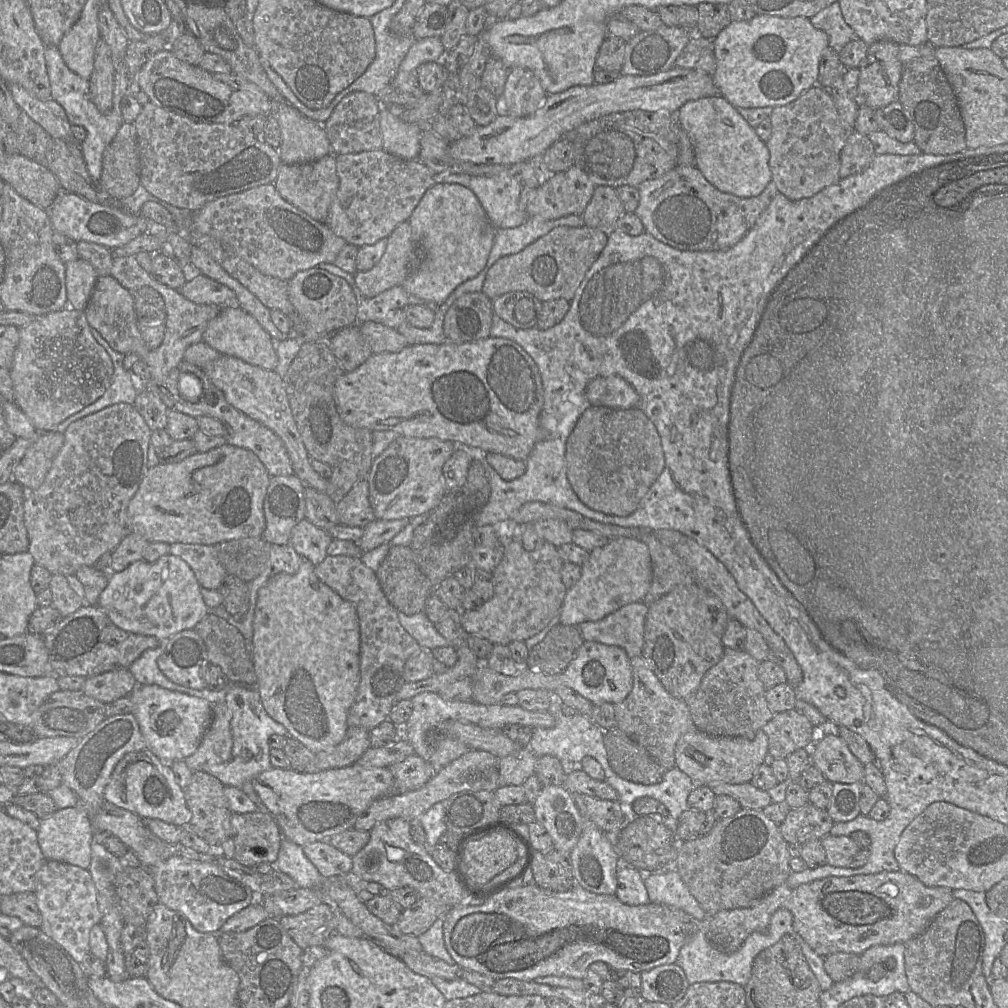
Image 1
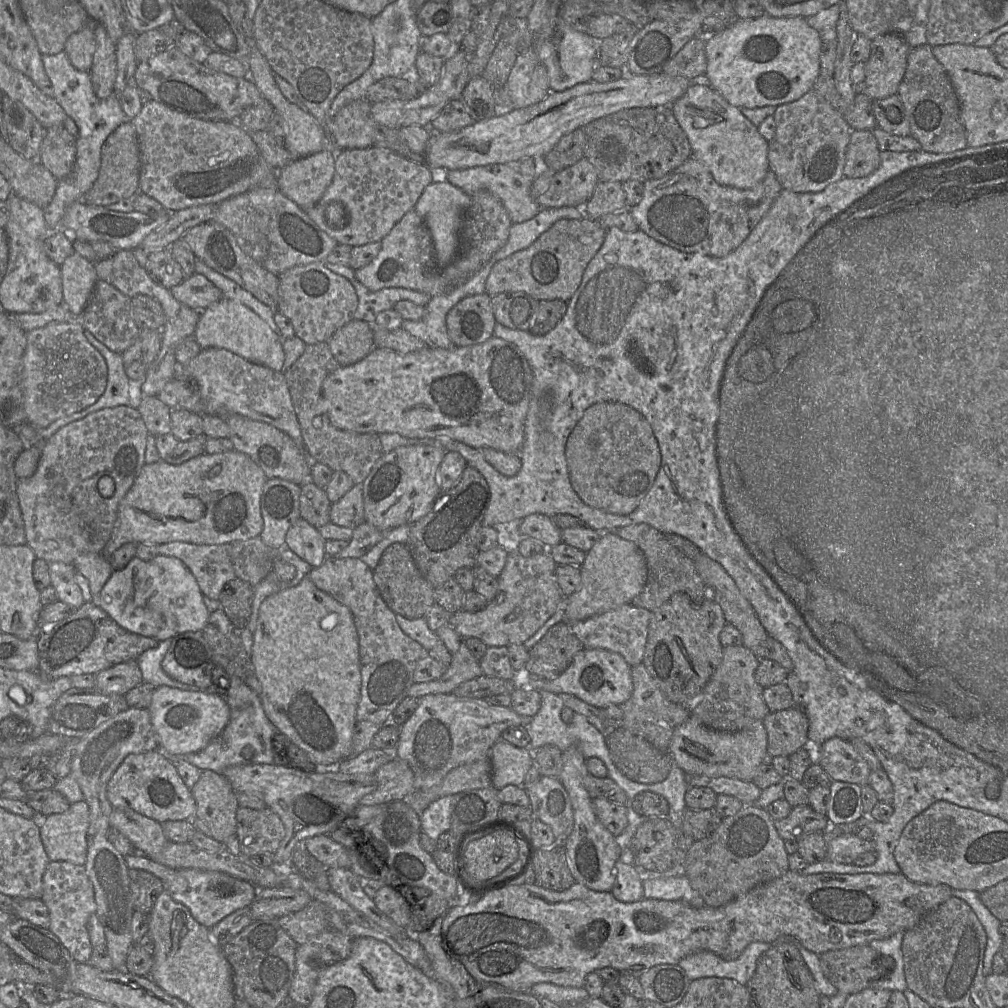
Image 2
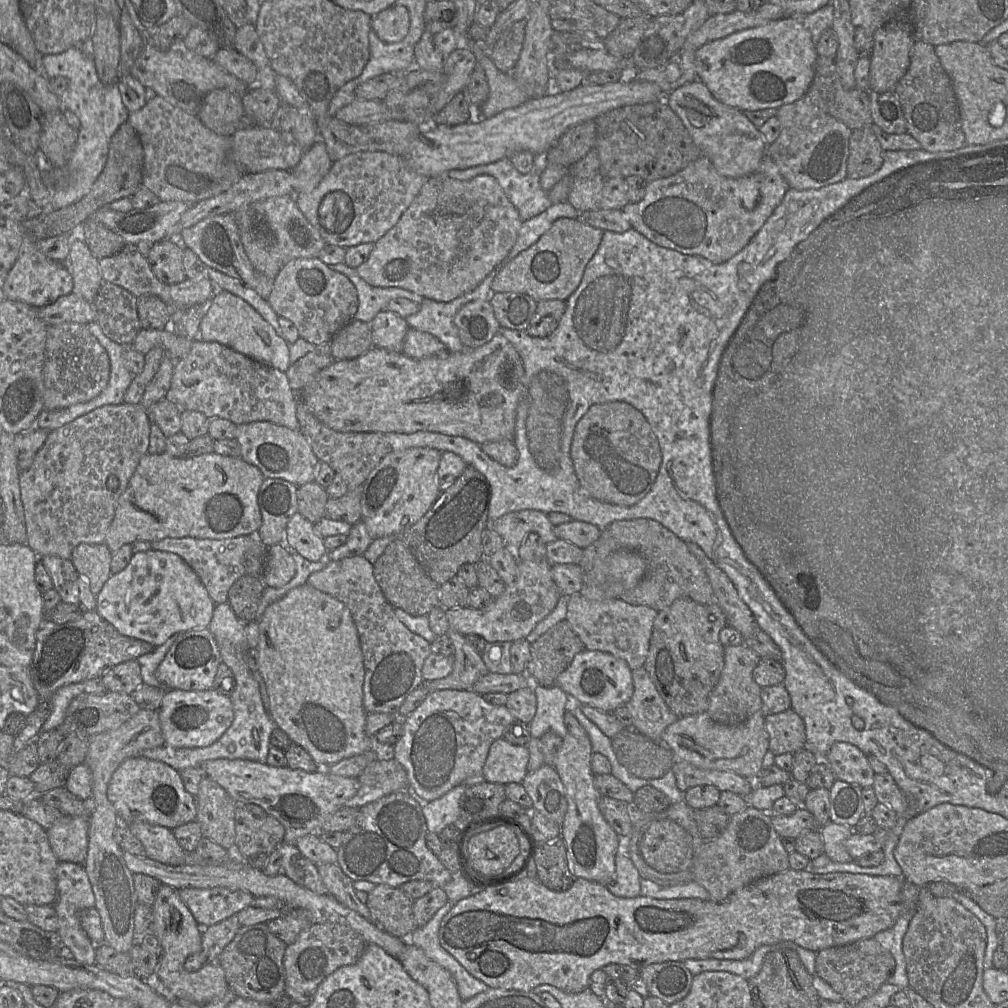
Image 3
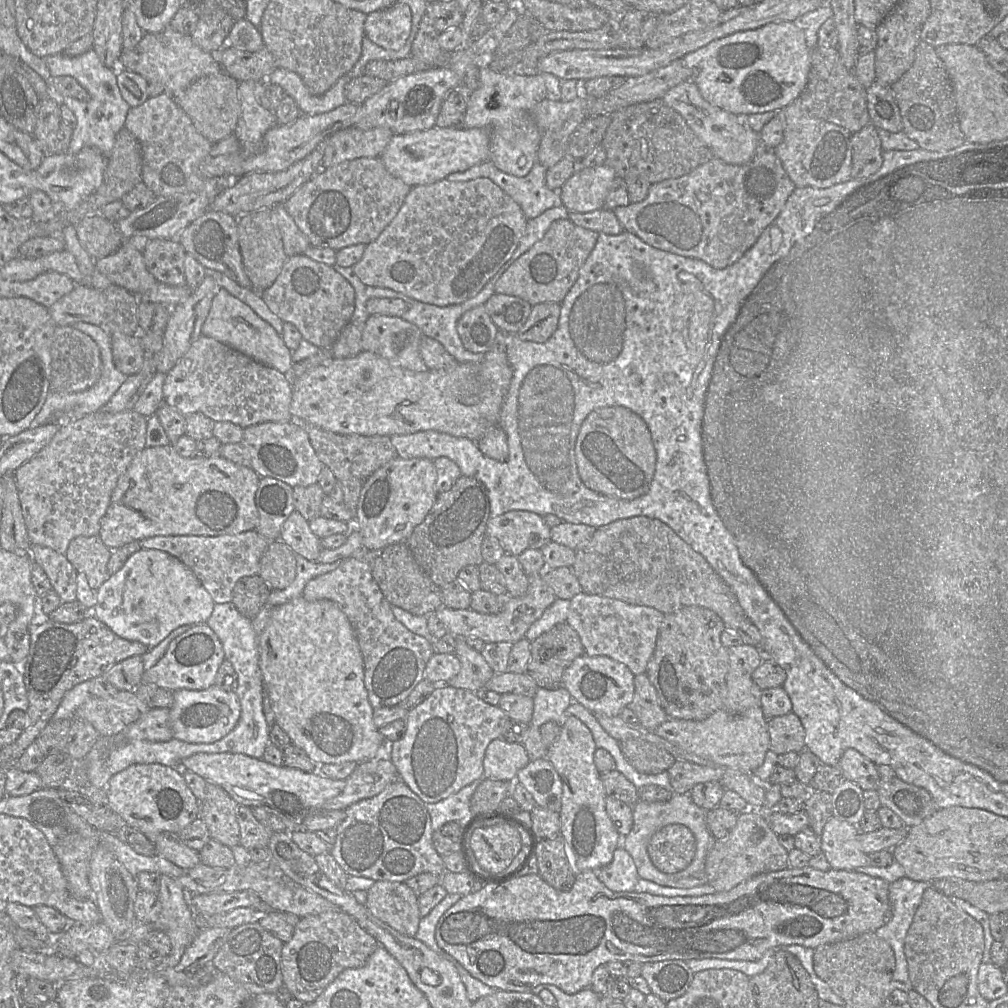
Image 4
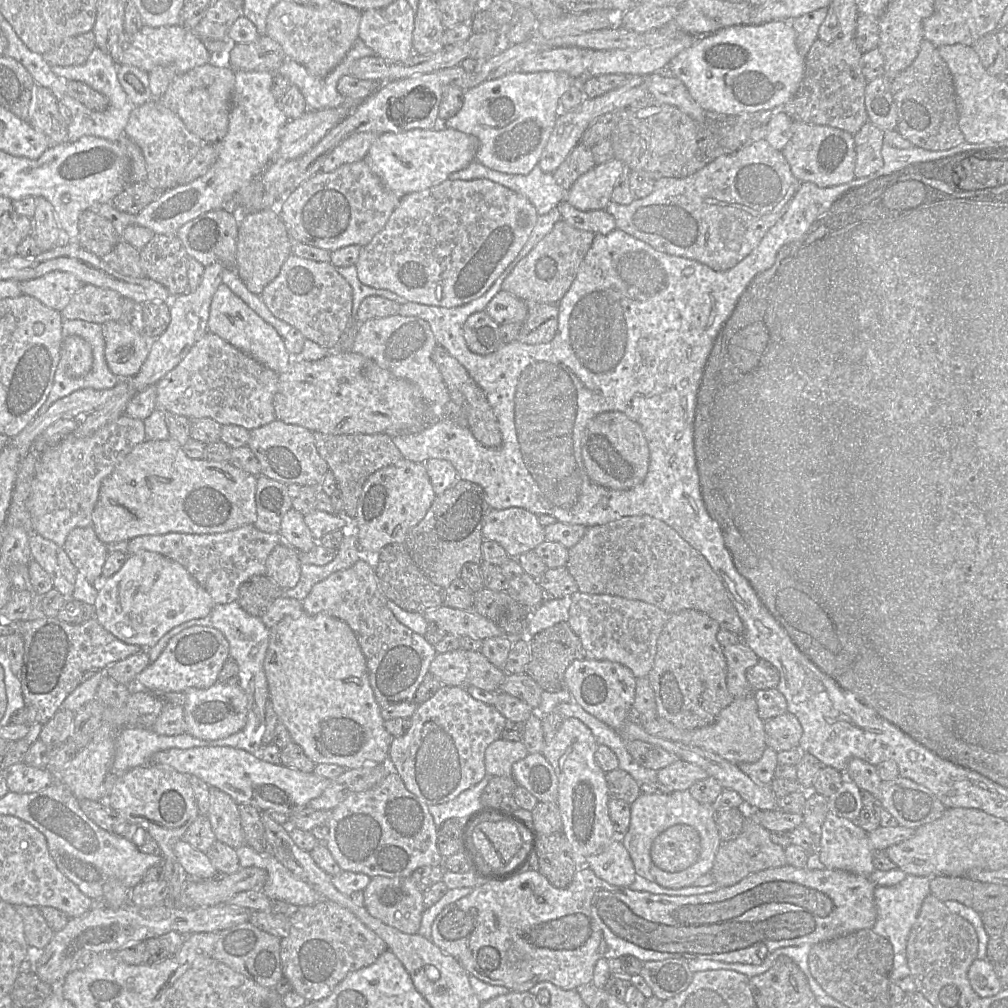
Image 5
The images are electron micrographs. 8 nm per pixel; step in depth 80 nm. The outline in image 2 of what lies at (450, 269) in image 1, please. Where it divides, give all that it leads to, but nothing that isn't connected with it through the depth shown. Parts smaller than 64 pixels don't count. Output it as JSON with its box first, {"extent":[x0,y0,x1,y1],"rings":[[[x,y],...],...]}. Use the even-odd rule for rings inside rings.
{"extent":[414,181,472,271],"rings":[[[448,181],[433,182],[428,185],[418,199],[414,210],[428,227],[434,245],[435,264],[440,271],[446,270],[462,256],[461,229],[464,214],[472,198]]]}

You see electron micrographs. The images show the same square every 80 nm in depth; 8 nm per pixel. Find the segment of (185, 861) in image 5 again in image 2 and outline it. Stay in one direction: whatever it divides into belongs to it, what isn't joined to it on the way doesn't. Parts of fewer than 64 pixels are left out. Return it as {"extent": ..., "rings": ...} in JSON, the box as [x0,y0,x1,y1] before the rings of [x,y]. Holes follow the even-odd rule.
{"extent":[109,809,168,858],"rings":[[[113,809],[109,823],[131,841],[138,853],[149,858],[159,853],[168,841],[161,823],[132,809]]]}

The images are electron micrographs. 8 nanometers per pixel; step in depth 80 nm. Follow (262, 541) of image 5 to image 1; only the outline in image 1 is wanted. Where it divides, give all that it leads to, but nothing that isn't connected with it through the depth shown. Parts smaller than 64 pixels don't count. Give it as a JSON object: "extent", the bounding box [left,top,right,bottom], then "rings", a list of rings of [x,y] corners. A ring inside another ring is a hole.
{"extent":[169,544,227,590],"rings":[[[170,544],[169,554],[180,557],[194,572],[200,586],[217,590],[227,575],[220,563],[215,545]]]}

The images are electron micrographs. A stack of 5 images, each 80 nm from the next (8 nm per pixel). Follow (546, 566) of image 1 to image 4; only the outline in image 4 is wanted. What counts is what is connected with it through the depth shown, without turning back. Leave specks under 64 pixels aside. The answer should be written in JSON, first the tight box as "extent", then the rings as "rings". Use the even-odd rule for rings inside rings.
{"extent":[436,573,557,643],"rings":[[[542,573],[529,575],[527,592],[520,597],[505,597],[505,605],[497,614],[483,614],[469,609],[451,609],[445,606],[436,610],[436,616],[445,624],[449,633],[456,637],[479,638],[485,643],[512,642],[516,643],[525,637],[530,626],[537,621],[550,607],[557,596],[547,585]]]}

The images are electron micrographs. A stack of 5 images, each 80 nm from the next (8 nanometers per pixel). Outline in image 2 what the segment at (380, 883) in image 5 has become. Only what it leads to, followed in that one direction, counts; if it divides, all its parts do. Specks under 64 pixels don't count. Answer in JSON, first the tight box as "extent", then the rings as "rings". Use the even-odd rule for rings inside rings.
{"extent":[371,885,411,928],"rings":[[[387,885],[380,887],[371,898],[375,906],[396,925],[406,928],[411,918],[411,905],[397,888]]]}

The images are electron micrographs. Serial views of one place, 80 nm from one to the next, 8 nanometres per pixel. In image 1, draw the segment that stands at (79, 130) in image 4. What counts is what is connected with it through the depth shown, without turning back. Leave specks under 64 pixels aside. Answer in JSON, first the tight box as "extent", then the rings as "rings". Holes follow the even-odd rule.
{"extent":[45,47,123,182],"rings":[[[46,47],[45,64],[51,87],[51,99],[58,102],[66,112],[70,125],[79,125],[86,129],[86,137],[80,143],[87,171],[90,177],[97,182],[102,173],[103,152],[115,137],[123,117],[116,115],[112,109],[102,113],[90,98],[88,80],[72,72],[65,64],[58,47]]]}

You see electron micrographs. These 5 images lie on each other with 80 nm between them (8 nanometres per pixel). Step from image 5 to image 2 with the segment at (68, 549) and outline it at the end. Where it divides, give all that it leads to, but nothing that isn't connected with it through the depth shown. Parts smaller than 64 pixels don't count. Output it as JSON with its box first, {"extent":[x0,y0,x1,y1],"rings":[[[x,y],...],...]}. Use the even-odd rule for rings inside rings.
{"extent":[72,552,113,599],"rings":[[[101,552],[82,553],[74,559],[72,565],[77,573],[87,579],[93,599],[98,597],[113,573],[109,560]]]}

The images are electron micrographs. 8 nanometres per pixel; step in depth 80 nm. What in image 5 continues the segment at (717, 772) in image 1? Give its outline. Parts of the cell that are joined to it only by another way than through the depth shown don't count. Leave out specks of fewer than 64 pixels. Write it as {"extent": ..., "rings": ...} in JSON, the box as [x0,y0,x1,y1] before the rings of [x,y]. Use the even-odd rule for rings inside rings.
{"extent":[643,693,767,764],"rings":[[[753,693],[734,699],[720,712],[713,723],[700,728],[682,729],[661,717],[645,723],[643,727],[653,736],[700,747],[712,751],[734,764],[740,764],[757,762],[762,757],[767,747],[764,725],[765,721],[759,716]]]}

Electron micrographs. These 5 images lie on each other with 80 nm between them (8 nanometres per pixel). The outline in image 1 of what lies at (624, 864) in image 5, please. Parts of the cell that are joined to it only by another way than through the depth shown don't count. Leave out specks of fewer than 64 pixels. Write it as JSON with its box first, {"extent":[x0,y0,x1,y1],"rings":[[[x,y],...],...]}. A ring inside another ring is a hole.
{"extent":[617,865,650,905],"rings":[[[621,865],[617,871],[617,898],[627,905],[643,905],[650,902],[644,883],[644,873],[640,870]]]}

